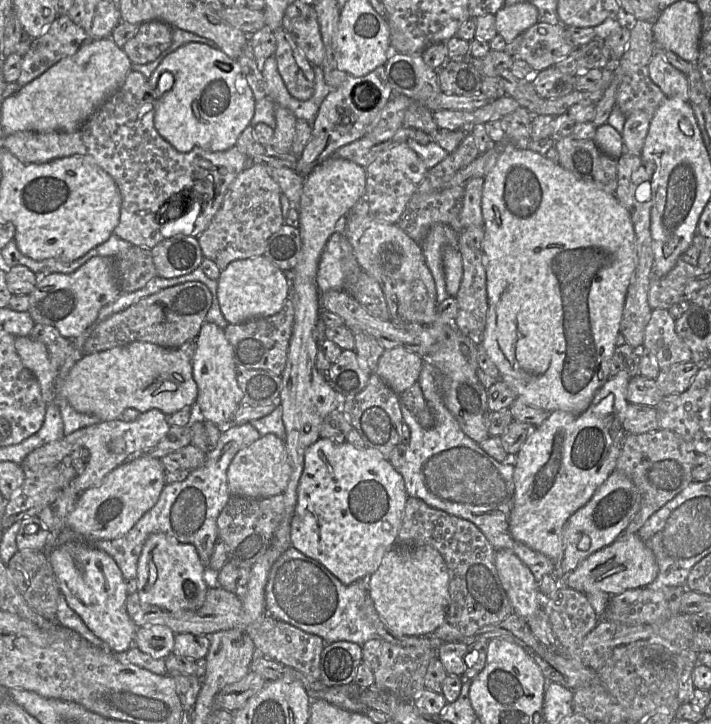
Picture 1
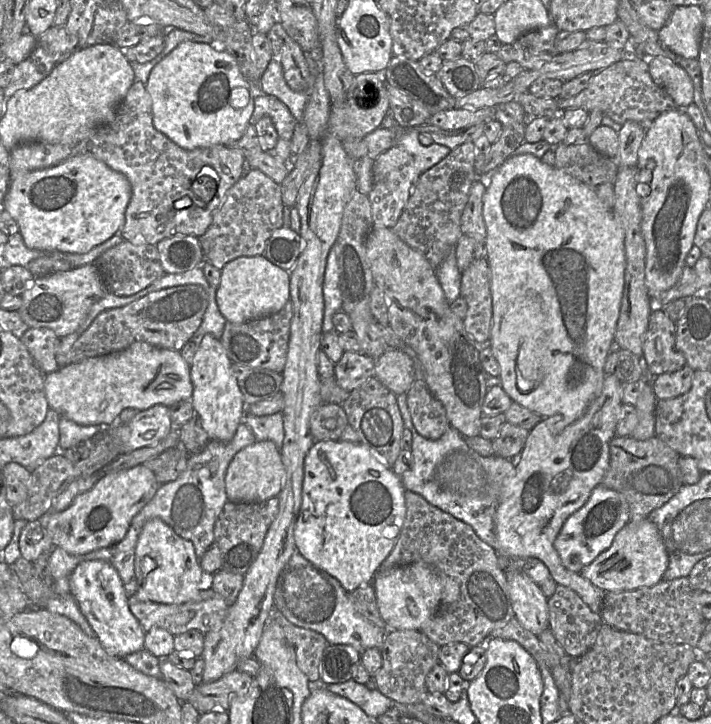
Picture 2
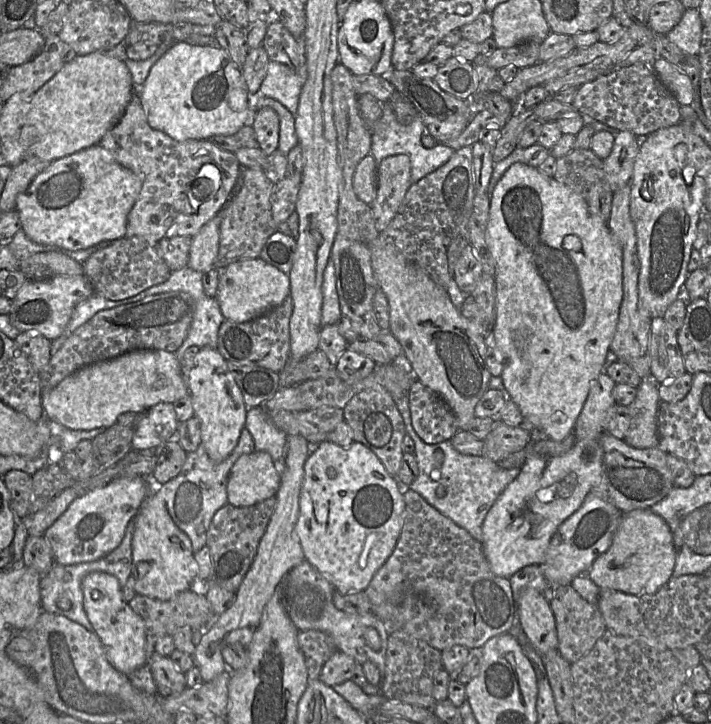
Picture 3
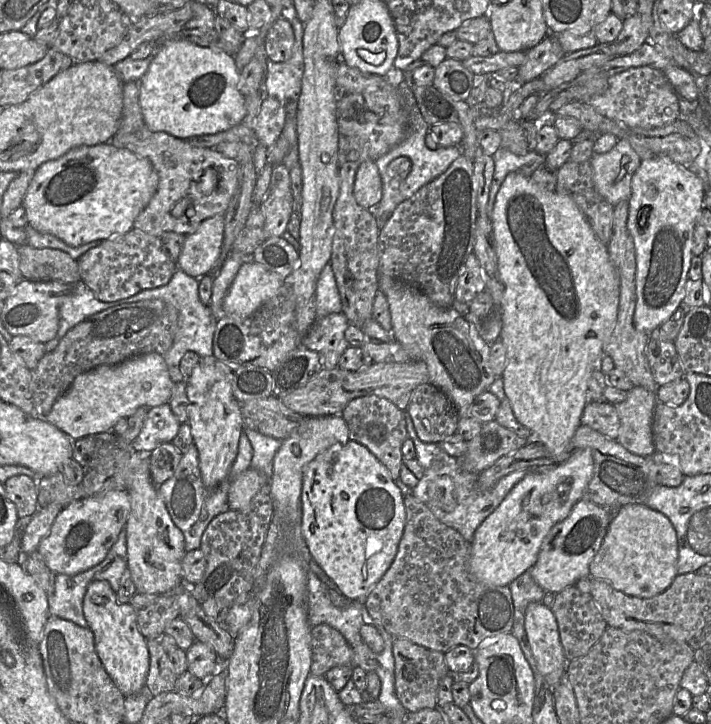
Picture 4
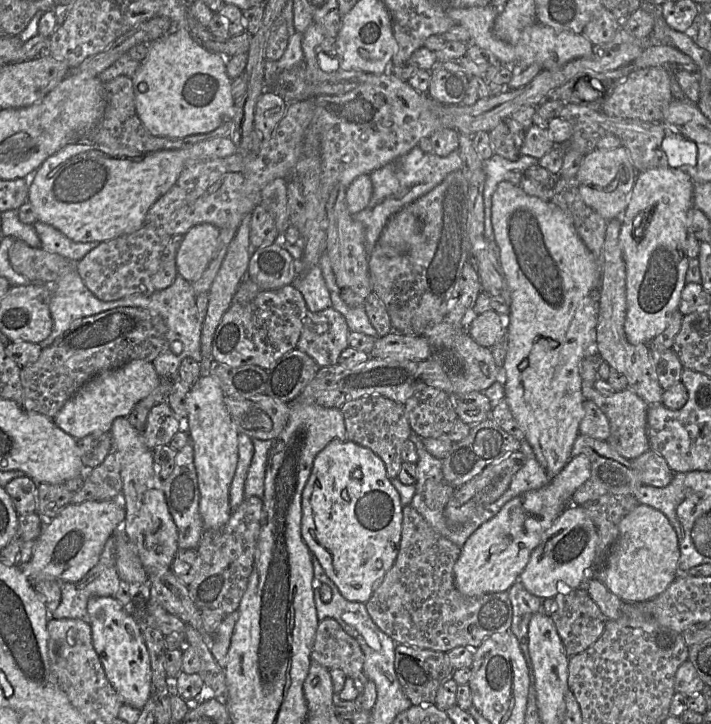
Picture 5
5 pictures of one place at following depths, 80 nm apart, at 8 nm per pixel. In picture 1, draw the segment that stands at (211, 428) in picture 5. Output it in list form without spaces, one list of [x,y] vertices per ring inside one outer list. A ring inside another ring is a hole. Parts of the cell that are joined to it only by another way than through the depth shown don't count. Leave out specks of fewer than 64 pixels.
[[[204,322],[201,326],[196,343],[197,348],[191,361],[193,378],[198,386],[196,405],[204,419],[224,432],[234,426],[232,420],[243,398],[243,392],[237,382],[233,350],[224,330],[210,322]]]

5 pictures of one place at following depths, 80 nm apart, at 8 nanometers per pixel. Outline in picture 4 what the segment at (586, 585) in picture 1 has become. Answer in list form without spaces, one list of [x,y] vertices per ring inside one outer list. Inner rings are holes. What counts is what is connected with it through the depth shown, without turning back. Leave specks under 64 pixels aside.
[[[629,504],[613,516],[603,543],[590,563],[589,574],[626,595],[650,598],[671,585],[678,575],[677,560],[677,536],[670,520],[644,504]]]

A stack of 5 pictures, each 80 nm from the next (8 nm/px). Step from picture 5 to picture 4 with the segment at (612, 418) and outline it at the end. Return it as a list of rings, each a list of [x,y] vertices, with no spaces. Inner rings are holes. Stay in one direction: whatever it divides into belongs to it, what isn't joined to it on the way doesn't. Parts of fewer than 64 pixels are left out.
[[[634,386],[627,392],[626,399],[615,404],[620,420],[616,440],[633,454],[651,456],[656,451],[652,423],[657,395],[641,386]]]

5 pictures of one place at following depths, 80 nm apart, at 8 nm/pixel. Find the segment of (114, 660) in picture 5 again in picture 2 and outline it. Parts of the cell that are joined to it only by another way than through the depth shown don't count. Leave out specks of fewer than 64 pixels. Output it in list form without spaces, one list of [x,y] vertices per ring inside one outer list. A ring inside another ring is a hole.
[[[103,560],[79,563],[69,578],[70,591],[100,644],[109,656],[119,659],[144,650],[146,634],[129,609],[124,585],[116,568]]]

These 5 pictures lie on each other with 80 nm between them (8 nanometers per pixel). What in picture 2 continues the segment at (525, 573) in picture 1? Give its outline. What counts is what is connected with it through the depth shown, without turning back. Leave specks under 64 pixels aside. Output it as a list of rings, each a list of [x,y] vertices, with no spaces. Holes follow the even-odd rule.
[[[505,570],[505,575],[514,616],[524,629],[538,636],[549,628],[548,598],[524,572]]]

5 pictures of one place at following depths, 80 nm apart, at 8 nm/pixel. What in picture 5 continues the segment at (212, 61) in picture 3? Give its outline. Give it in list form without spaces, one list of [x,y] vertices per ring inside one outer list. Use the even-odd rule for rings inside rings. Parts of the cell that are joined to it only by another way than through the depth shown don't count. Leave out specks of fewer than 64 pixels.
[[[187,29],[152,42],[146,58],[132,77],[136,112],[144,127],[154,136],[184,138],[194,134],[214,131],[233,120],[235,100],[232,96],[232,80],[226,71],[226,59],[199,44]]]

